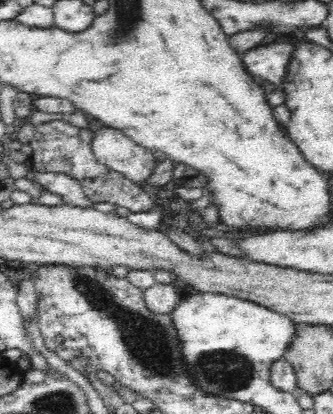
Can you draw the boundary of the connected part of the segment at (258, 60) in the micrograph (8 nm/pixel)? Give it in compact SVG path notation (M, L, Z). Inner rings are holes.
M283 42L251 49L241 56L248 72L262 86L283 85L289 73L289 66L298 52L298 44Z

